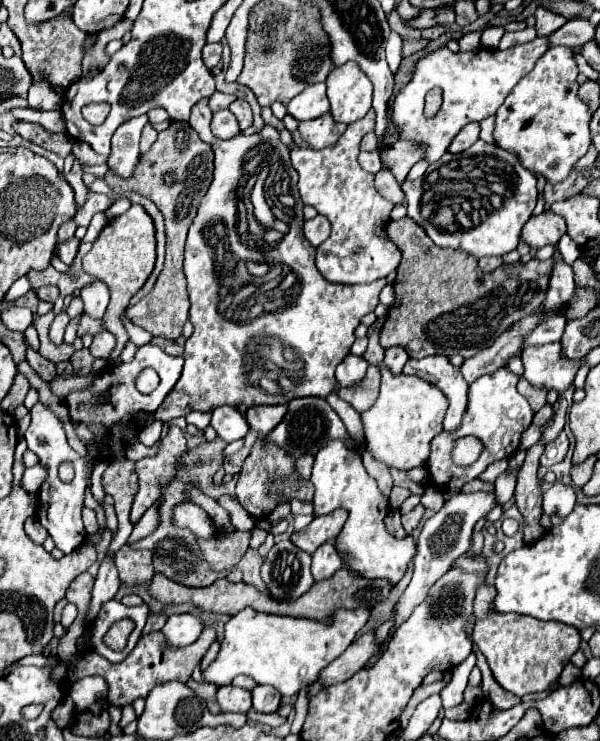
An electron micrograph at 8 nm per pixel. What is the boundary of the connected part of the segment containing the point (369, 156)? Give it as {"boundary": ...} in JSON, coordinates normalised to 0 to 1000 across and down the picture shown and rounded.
{"boundary":[[[617,204],[617,206],[600,206],[597,212],[600,217],[600,225],[613,233],[630,233],[637,228],[637,220],[633,220],[633,209],[627,204]]]}

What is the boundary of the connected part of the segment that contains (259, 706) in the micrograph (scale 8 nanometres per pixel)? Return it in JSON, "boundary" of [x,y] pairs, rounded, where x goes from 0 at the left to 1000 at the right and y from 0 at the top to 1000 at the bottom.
{"boundary":[[[427,924],[420,930],[420,957],[430,962],[457,962],[467,954],[470,938],[447,924]]]}

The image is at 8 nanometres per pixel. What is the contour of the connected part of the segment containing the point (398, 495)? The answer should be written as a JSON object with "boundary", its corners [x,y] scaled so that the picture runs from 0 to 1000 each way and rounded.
{"boundary":[[[653,657],[653,663],[650,663],[650,682],[653,682],[653,687],[667,687],[670,676],[677,671],[683,671],[683,668],[687,665],[680,660],[673,660],[673,657]]]}

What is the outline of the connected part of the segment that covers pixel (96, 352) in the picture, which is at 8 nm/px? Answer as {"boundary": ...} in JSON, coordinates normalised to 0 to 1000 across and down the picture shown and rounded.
{"boundary":[[[167,449],[157,455],[153,466],[150,466],[150,476],[160,482],[160,484],[183,484],[183,476],[190,474],[190,466],[193,466],[193,455],[180,455],[183,449]]]}

